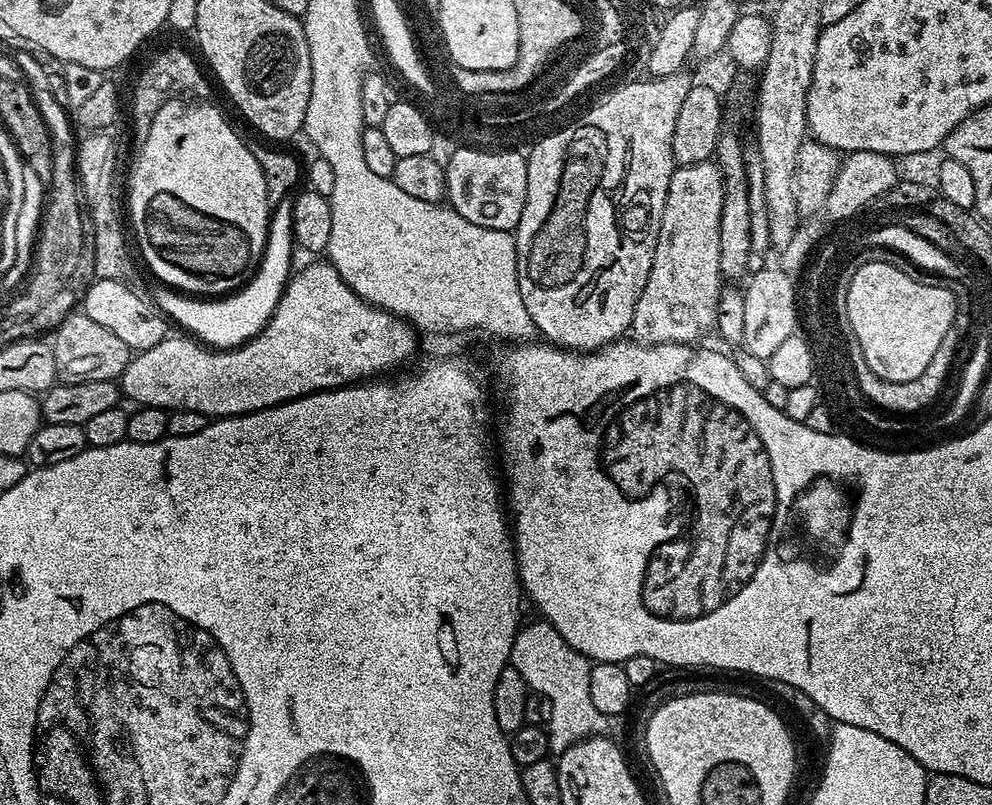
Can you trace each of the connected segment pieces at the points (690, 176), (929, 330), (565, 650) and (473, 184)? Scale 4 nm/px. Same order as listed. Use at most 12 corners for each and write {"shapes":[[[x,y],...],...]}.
{"shapes":[[[673,171],[642,344],[695,345],[716,327],[724,179]],[[878,259],[847,309],[866,366],[886,382],[926,370],[956,324],[950,290]],[[554,626],[517,631],[510,666],[550,709],[559,754],[609,721],[590,661]],[[460,152],[447,203],[515,233],[526,206],[518,156]]]}

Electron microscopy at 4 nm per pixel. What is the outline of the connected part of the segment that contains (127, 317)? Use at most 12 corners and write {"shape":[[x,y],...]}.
{"shape":[[93,280],[82,311],[133,352],[158,346],[170,324],[122,280]]}

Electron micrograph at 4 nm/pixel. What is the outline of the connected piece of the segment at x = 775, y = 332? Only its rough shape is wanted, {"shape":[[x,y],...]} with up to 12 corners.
{"shape":[[783,267],[749,275],[743,348],[768,361],[798,332],[798,288]]}

